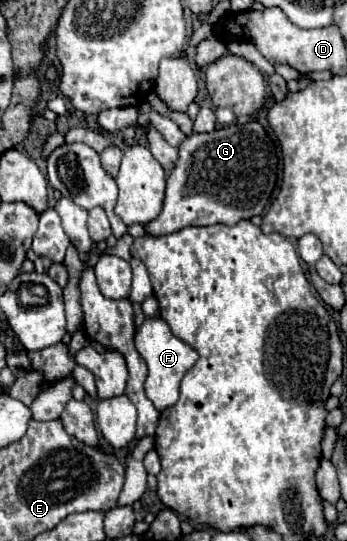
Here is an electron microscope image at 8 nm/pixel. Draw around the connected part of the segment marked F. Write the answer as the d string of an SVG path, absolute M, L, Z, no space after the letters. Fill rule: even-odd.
M160 316L144 320L144 324L136 330L136 338L134 340L136 340L136 350L140 352L142 360L148 366L148 376L146 376L146 384L144 384L146 396L150 398L150 402L154 404L156 410L164 410L164 408L174 406L176 400L178 400L180 380L196 364L198 352L190 344L182 342L180 338L176 338L170 332L166 320L160 318Z

